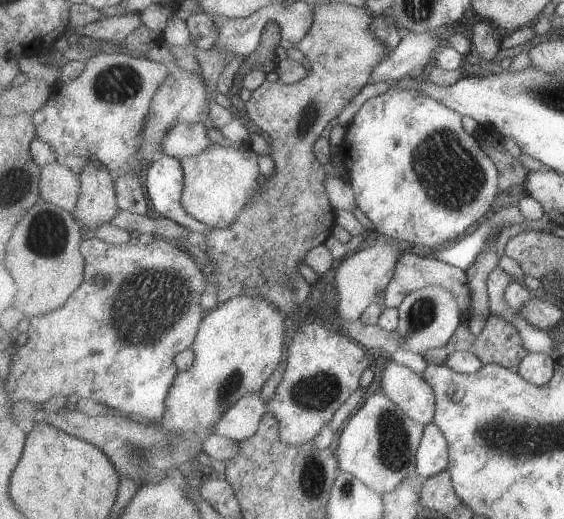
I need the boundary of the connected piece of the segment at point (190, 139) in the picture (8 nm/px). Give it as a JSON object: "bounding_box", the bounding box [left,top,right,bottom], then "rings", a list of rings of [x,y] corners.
{"bounding_box":[164,122,213,158],"rings":[[[181,122],[179,126],[175,126],[174,132],[167,134],[164,155],[179,158],[199,156],[203,152],[207,152],[213,142],[207,138],[207,130],[209,124],[189,124],[189,122]]]}

